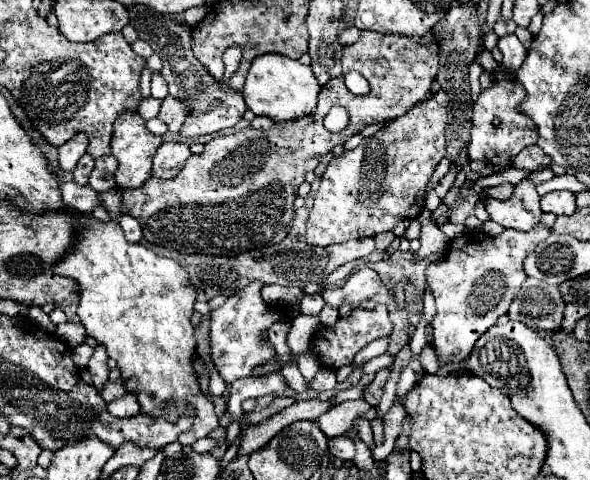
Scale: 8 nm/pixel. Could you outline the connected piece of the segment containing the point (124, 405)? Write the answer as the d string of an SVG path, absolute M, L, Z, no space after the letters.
M125 394L123 398L109 402L107 408L117 418L131 418L131 416L137 416L139 414L139 402L131 394Z

